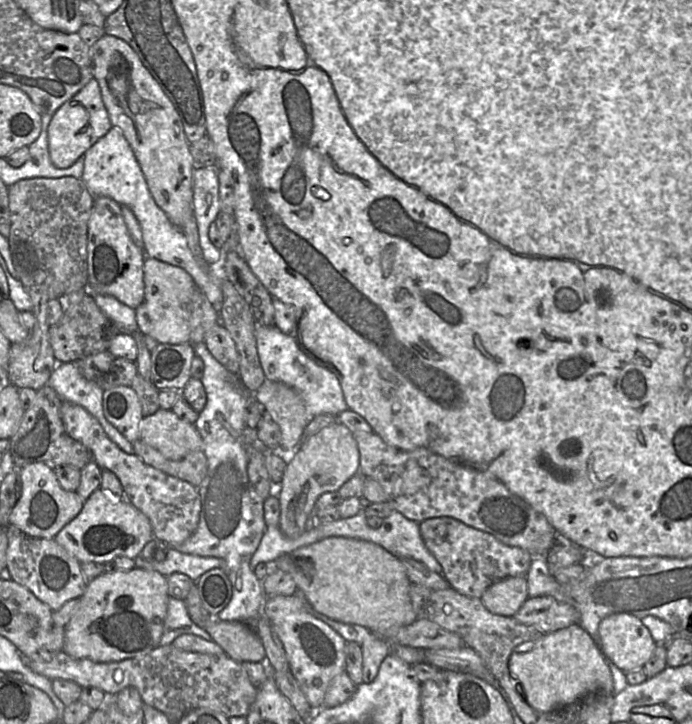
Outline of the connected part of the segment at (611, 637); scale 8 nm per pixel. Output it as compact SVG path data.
M628 613L605 617L598 627L597 644L607 660L625 673L643 668L657 646L642 621Z

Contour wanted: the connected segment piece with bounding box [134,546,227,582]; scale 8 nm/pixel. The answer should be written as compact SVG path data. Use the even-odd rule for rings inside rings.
M170 546L165 549L165 558L162 561L144 559L139 555L134 562L138 568L152 569L165 577L175 572L183 573L194 582L202 574L216 567L220 567L224 573L227 573L227 566L223 559L182 553Z

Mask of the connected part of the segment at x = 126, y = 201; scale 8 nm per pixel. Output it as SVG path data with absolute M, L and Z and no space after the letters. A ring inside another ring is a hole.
M111 127L103 137L86 150L83 159L84 168L81 180L85 183L89 193L93 197L109 197L121 206L129 207L135 215L141 228L146 257L152 257L184 269L192 277L196 287L215 307L219 308L220 312L223 300L221 284L226 277L217 266L211 266L204 260L202 252L201 257L196 257L192 253L182 230L174 226L156 205L139 163L122 131L117 127Z

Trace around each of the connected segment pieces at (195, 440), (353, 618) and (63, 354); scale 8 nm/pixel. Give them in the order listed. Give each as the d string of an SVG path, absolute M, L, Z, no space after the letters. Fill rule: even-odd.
M160 408L141 422L141 439L160 451L166 458L180 460L192 451L202 451L202 438L194 424L180 419L172 410Z
M341 536L324 538L282 554L272 563L272 568L290 574L311 606L338 622L360 625L378 635L409 625L416 619L409 594L411 582L401 560L373 542Z
M85 294L79 301L64 304L64 310L57 323L49 328L49 340L58 363L78 362L79 360L96 353L107 351L111 341L120 334L118 326L98 307L92 294Z

